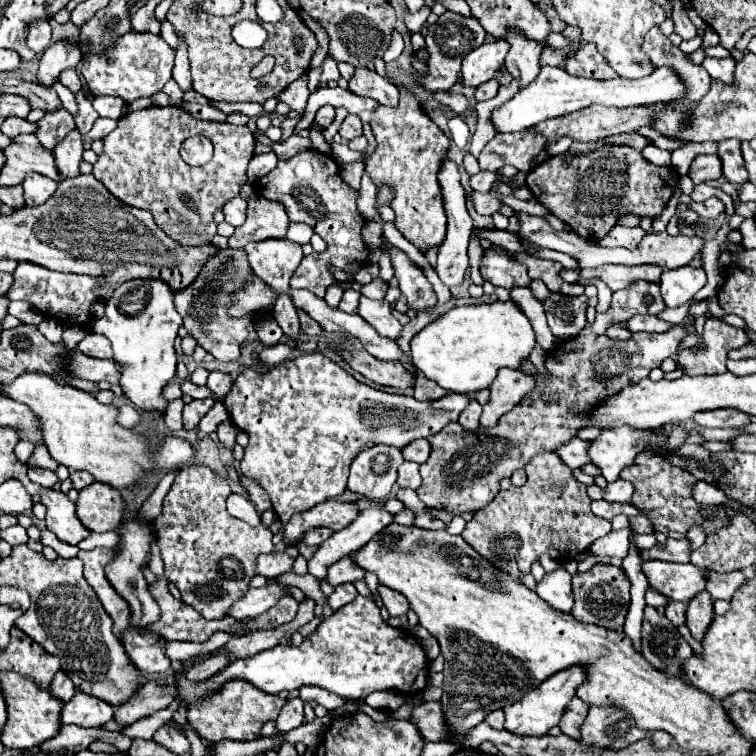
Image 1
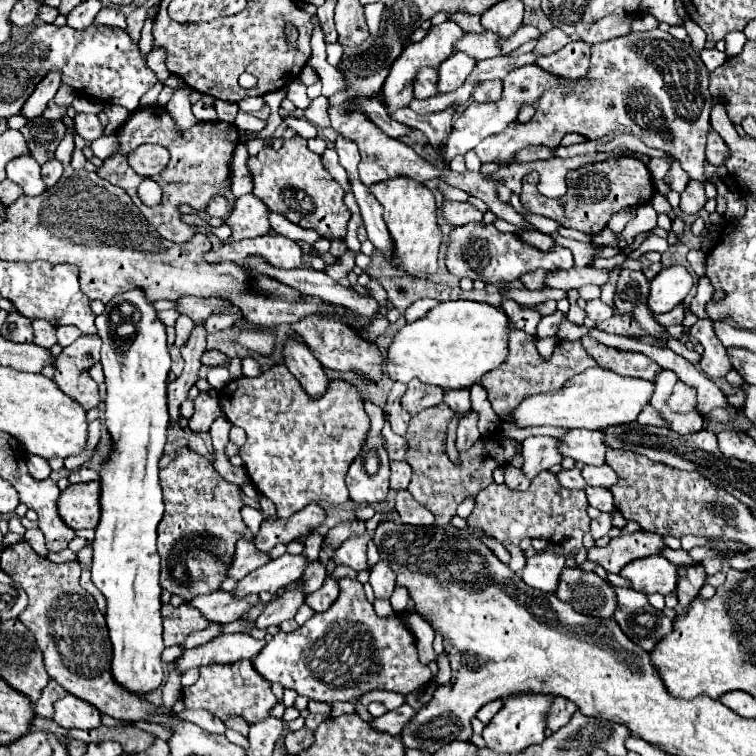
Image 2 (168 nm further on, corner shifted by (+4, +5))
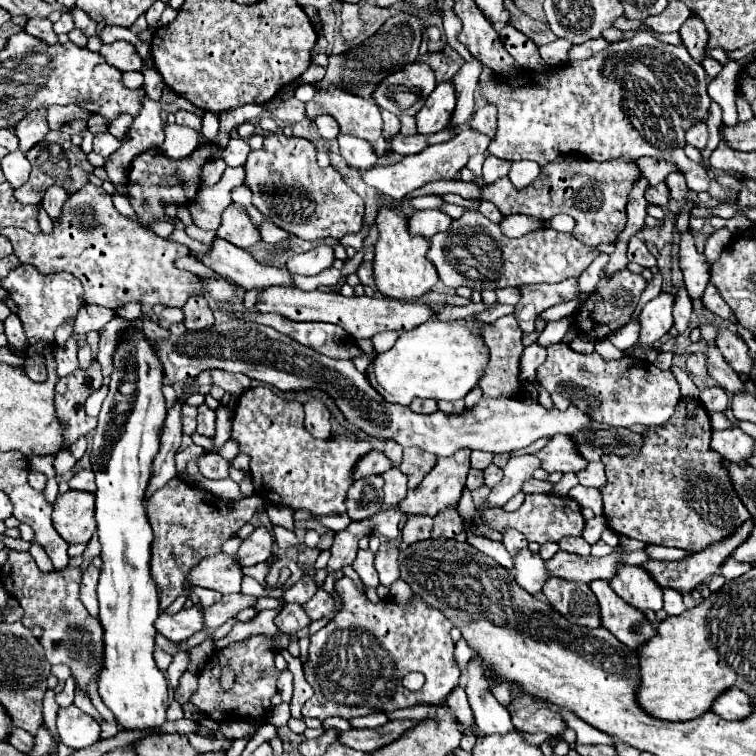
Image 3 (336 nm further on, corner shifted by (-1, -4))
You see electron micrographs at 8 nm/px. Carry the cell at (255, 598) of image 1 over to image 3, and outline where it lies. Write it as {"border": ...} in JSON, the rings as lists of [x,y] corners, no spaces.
{"border":[[[193,605],[191,609],[181,609],[173,617],[167,613],[161,613],[157,621],[159,633],[171,641],[189,639],[193,633],[201,631],[203,627],[205,627],[205,619],[203,619],[203,609],[199,605]]]}

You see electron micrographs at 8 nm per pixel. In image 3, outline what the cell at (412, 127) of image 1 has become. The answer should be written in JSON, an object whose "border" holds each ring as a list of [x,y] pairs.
{"border":[[[381,207],[377,213],[377,227],[379,227],[379,239],[375,243],[375,283],[379,293],[391,297],[391,299],[417,299],[423,293],[431,291],[431,287],[439,281],[435,265],[427,259],[429,251],[429,239],[413,235],[409,231],[409,215],[401,209],[389,209]]]}

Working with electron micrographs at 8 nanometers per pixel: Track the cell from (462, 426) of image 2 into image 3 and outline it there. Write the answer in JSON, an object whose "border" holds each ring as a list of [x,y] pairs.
{"border":[[[459,449],[451,457],[439,459],[431,475],[423,481],[421,489],[407,493],[407,499],[401,501],[399,511],[423,513],[433,517],[435,513],[439,513],[439,509],[447,505],[457,505],[461,489],[465,487],[467,473],[471,469],[469,455],[471,449]]]}

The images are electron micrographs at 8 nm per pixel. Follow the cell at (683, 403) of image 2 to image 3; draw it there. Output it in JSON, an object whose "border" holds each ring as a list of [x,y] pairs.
{"border":[[[563,341],[547,347],[547,361],[537,369],[537,379],[551,393],[557,409],[567,409],[571,403],[589,405],[599,395],[603,405],[599,407],[599,413],[595,413],[595,421],[615,427],[631,427],[635,423],[649,427],[663,425],[673,417],[675,407],[681,401],[679,383],[671,371],[631,357],[605,361],[597,351],[577,353]]]}

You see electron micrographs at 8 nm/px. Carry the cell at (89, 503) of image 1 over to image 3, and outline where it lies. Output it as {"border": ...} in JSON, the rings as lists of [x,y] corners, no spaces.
{"border":[[[85,491],[57,495],[53,525],[67,543],[87,543],[95,533],[95,495]]]}

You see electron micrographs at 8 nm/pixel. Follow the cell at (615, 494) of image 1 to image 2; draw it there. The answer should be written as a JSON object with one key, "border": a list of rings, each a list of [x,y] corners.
{"border":[[[602,464],[602,466],[584,466],[582,468],[582,476],[584,476],[588,486],[610,488],[612,484],[618,482],[616,472],[610,466],[606,466],[606,464]]]}

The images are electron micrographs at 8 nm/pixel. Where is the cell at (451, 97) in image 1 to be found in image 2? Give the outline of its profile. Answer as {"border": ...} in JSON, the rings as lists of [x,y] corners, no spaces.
{"border":[[[422,68],[422,72],[418,72],[418,76],[414,78],[414,98],[430,98],[438,94],[436,78],[438,72],[434,68]]]}

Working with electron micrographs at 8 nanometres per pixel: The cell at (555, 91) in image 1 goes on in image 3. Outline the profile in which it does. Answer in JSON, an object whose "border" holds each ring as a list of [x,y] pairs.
{"border":[[[465,127],[465,129],[459,129],[459,133],[453,139],[449,139],[445,143],[431,145],[425,151],[421,151],[421,153],[407,155],[403,161],[399,161],[395,165],[377,165],[377,167],[371,167],[367,173],[363,173],[363,181],[367,185],[375,187],[381,193],[387,193],[387,195],[391,195],[395,199],[401,199],[405,193],[421,187],[421,185],[425,185],[429,181],[453,179],[457,175],[457,171],[467,165],[471,155],[487,151],[489,141],[491,141],[489,135],[479,133],[479,131],[471,129],[471,127]]]}

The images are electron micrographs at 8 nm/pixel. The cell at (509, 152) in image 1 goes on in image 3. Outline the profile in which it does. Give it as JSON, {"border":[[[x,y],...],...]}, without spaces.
{"border":[[[641,31],[629,41],[609,43],[609,47],[605,47],[601,53],[585,61],[571,61],[547,73],[521,71],[521,75],[513,77],[511,81],[495,79],[491,85],[481,85],[481,95],[487,103],[497,105],[499,109],[499,127],[489,145],[491,155],[499,159],[531,159],[539,165],[547,165],[569,153],[581,153],[591,161],[633,161],[647,155],[675,163],[685,175],[687,185],[697,193],[707,191],[713,199],[725,203],[735,203],[737,199],[731,189],[711,181],[705,169],[685,155],[685,133],[693,123],[707,121],[711,97],[707,95],[707,73],[703,65],[697,63],[683,45],[667,45],[655,39],[651,33]]]}

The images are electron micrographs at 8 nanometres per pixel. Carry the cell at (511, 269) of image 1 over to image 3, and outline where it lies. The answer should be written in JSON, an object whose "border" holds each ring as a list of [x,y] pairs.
{"border":[[[467,211],[461,219],[455,219],[447,233],[431,237],[429,259],[437,267],[441,281],[447,287],[471,287],[473,291],[521,287],[535,283],[555,283],[569,277],[579,277],[589,263],[599,255],[593,247],[579,243],[569,233],[555,229],[541,229],[519,239],[509,239],[501,233],[497,223],[491,223],[481,213]]]}

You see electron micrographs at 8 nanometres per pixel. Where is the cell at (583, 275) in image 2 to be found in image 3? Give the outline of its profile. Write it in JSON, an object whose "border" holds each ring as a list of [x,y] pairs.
{"border":[[[567,279],[561,283],[543,283],[543,285],[525,285],[521,287],[521,301],[515,305],[515,319],[519,321],[525,333],[535,331],[535,319],[547,307],[565,303],[579,297],[577,279]]]}

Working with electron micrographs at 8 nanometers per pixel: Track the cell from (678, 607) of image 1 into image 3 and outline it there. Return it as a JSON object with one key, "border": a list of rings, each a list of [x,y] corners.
{"border":[[[665,589],[665,605],[663,609],[667,611],[667,615],[679,615],[685,611],[685,603],[683,603],[683,595],[677,593],[675,589]]]}

